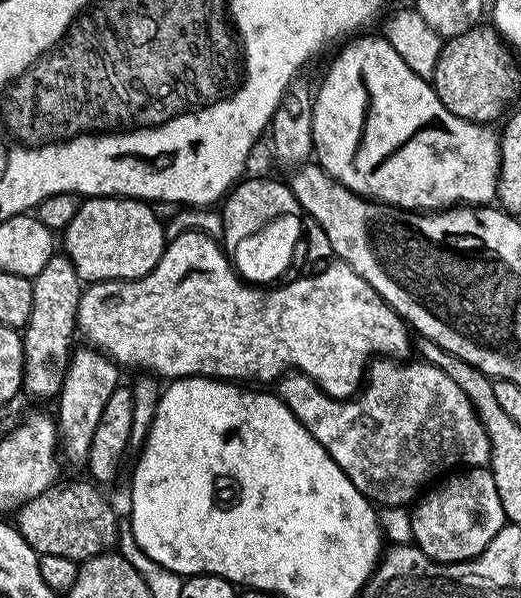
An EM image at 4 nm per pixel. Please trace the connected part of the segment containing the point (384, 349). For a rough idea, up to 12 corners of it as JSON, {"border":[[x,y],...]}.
{"border":[[164,250],[83,288],[78,334],[124,368],[334,399],[405,320],[345,262],[252,285]]}

